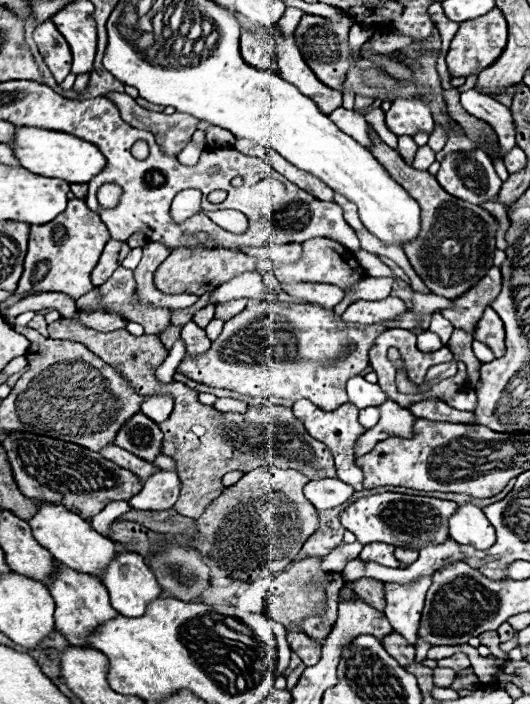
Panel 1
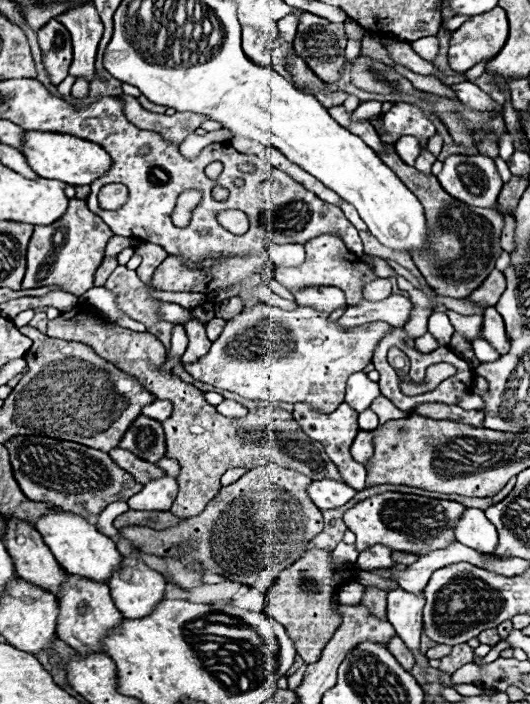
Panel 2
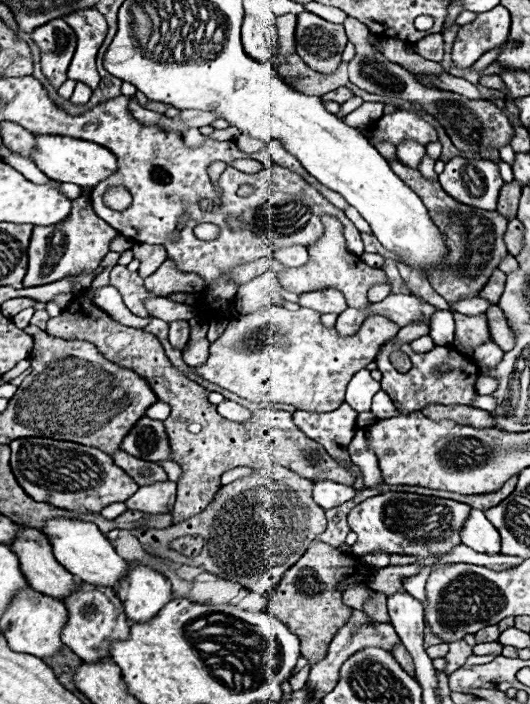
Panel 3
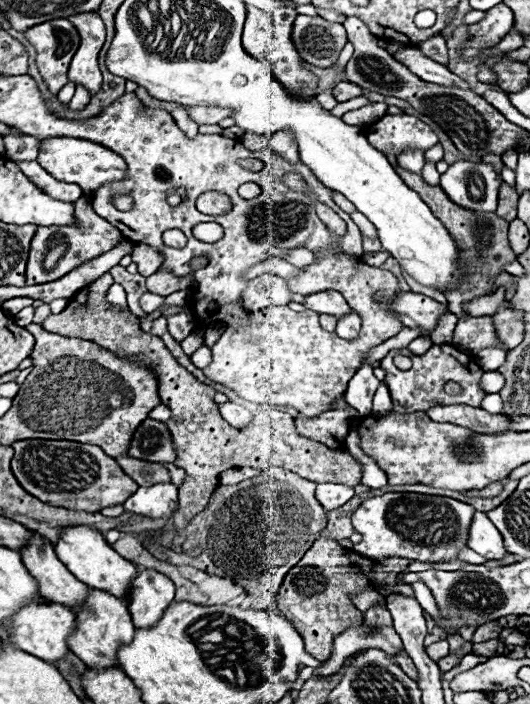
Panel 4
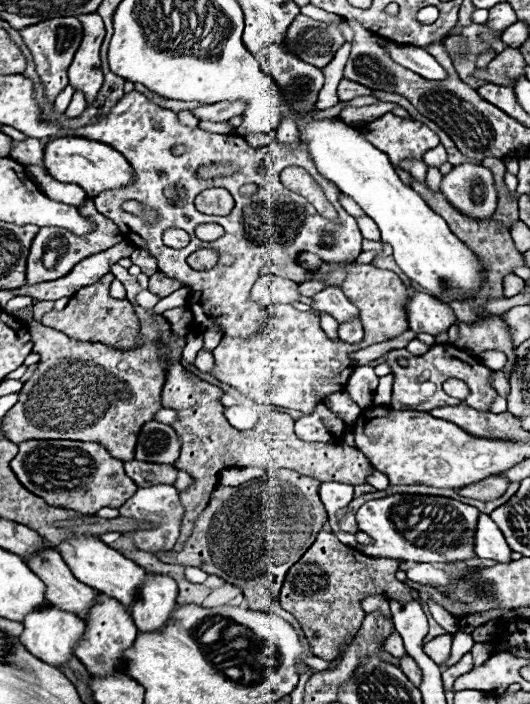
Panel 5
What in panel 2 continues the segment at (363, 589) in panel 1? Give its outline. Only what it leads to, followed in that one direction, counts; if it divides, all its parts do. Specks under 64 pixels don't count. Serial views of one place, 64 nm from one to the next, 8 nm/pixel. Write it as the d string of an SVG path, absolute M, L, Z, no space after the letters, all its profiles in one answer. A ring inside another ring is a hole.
M366 586L364 590L364 598L362 604L380 620L386 620L386 592L378 590L378 588L370 588Z

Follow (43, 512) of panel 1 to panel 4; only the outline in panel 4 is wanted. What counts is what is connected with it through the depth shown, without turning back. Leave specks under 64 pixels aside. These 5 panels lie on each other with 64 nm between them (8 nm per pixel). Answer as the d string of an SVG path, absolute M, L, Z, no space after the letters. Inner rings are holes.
M72 526L72 528L62 528L60 540L54 546L58 558L66 564L66 568L84 584L90 588L98 588L104 592L114 594L120 600L126 600L124 596L128 594L132 580L138 576L138 568L130 562L124 560L118 552L112 550L112 546L104 540L104 536L94 530L94 528L82 528L82 526Z

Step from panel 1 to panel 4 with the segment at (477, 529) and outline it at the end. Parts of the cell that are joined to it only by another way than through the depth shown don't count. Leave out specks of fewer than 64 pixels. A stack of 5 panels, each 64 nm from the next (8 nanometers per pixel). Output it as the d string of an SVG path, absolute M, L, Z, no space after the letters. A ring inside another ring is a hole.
M476 512L468 536L468 546L488 560L502 560L506 556L506 548L498 528L488 520L484 512Z

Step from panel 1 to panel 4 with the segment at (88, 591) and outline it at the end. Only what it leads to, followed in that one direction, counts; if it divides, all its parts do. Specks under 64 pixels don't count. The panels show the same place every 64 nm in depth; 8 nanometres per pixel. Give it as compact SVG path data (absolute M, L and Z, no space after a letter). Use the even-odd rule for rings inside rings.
M90 590L90 596L84 600L84 606L78 606L74 612L76 612L76 632L68 638L70 650L92 670L116 668L120 646L130 644L136 632L126 604L122 604L120 598L108 592Z

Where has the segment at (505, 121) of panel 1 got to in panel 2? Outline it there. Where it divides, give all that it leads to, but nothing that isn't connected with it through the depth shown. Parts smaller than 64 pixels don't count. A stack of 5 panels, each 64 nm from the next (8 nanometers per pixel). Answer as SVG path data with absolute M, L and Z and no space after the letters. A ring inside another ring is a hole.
M460 82L460 84L452 84L450 86L454 92L456 92L456 96L466 104L466 106L470 106L470 108L474 108L474 110L496 110L496 112L502 112L502 106L500 104L496 104L494 100L490 100L490 96L486 94L486 92L482 92L476 84L472 84L472 82ZM504 134L502 140L499 141L499 156L507 161L514 153L514 146L512 146L512 136Z

